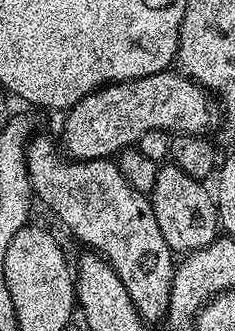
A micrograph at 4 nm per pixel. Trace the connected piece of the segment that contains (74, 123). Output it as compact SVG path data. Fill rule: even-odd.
M166 71L103 85L91 95L79 99L64 117L65 126L59 136L64 152L74 161L103 161L116 158L118 153L136 146L147 131L164 129L173 135L208 134L217 117L219 121L219 105L205 86L197 84L193 78L180 71Z

